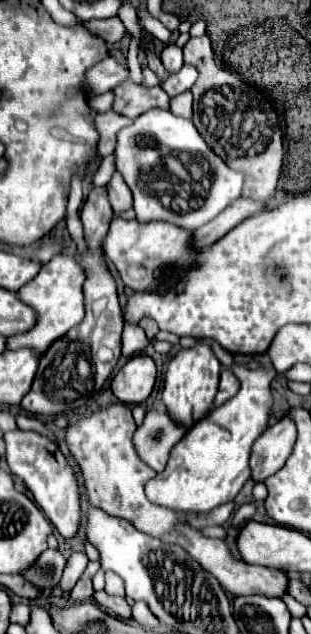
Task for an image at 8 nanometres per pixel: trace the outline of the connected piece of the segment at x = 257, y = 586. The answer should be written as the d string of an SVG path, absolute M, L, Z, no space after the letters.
M111 404L109 408L103 408L87 418L83 418L81 422L77 422L77 426L67 428L65 440L67 440L69 452L73 454L75 462L81 466L91 504L111 516L119 516L119 518L133 522L141 532L147 532L165 542L183 546L233 596L243 596L243 594L283 596L283 594L287 594L289 578L285 572L273 570L273 568L263 568L263 566L249 566L249 564L233 558L223 540L205 538L199 530L187 526L179 518L177 512L157 506L157 504L151 504L147 500L143 486L147 484L147 480L151 480L155 476L155 470L151 470L135 454L135 446L133 446L135 430L137 430L137 424L131 416L131 410L125 404Z

